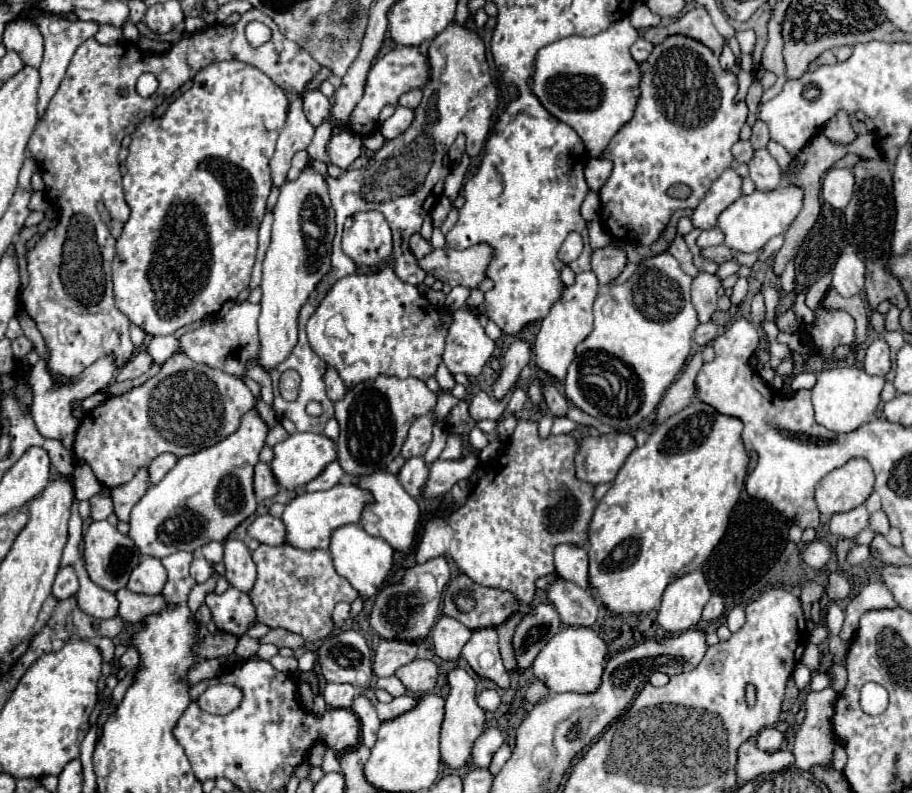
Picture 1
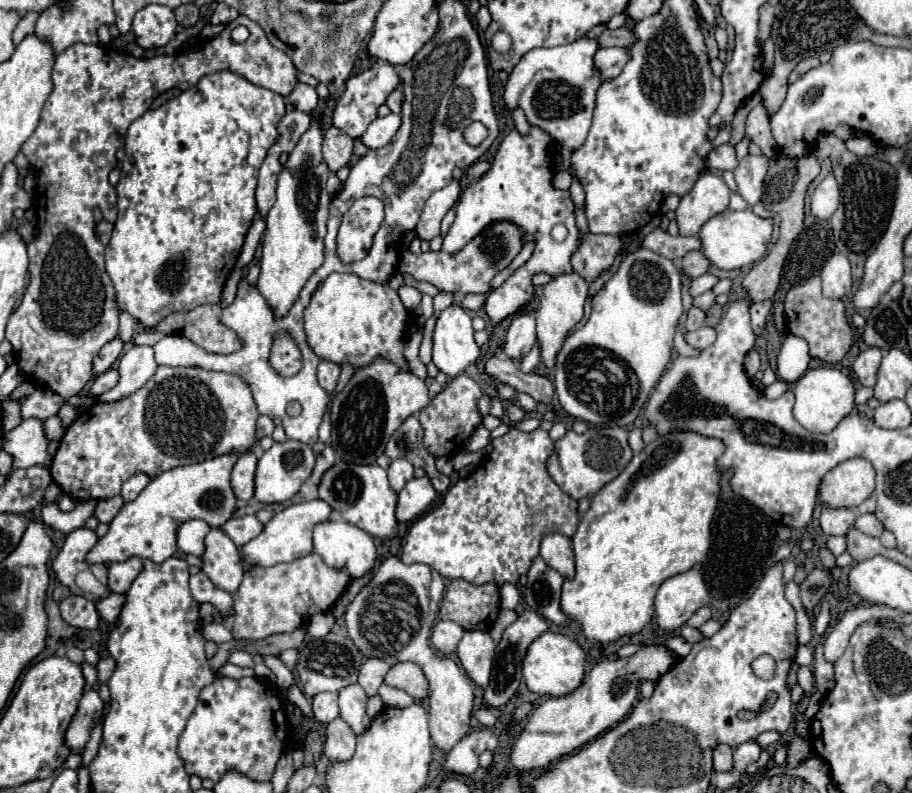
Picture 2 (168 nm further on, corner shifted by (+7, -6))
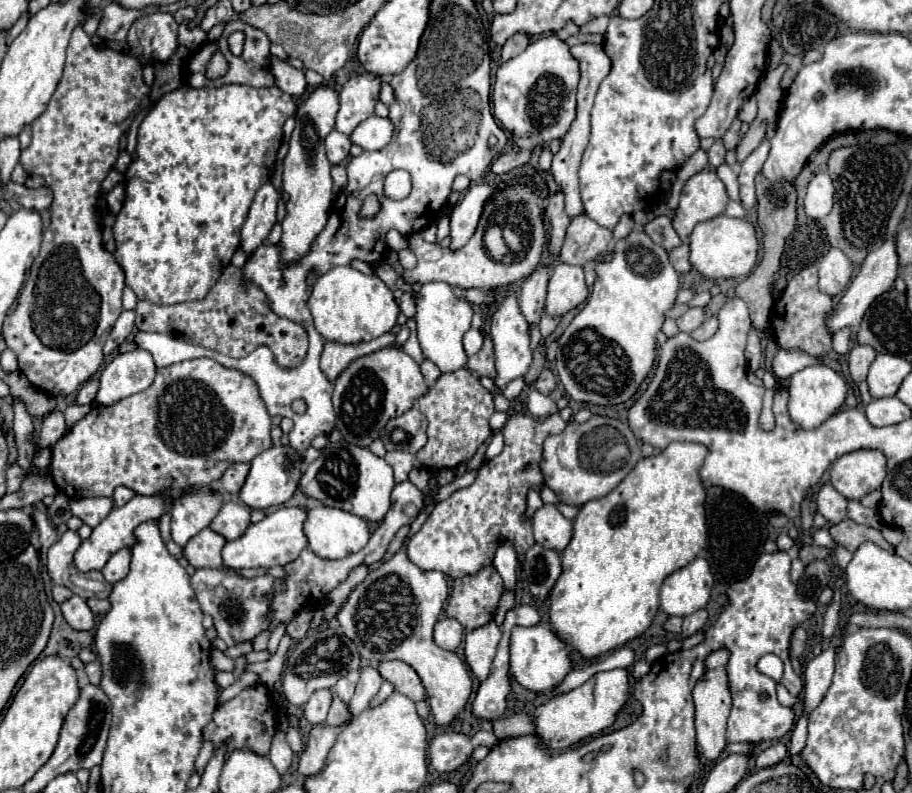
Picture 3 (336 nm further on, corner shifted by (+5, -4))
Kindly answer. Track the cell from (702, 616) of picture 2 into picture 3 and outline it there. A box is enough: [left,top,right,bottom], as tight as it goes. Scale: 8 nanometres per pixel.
[682,610,708,636]

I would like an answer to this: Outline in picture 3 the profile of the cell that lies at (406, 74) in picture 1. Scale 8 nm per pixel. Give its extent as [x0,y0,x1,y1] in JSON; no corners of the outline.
[336,76,380,134]

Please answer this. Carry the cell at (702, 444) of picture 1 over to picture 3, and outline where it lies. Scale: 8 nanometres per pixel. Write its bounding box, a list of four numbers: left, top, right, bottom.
[548,442,708,656]

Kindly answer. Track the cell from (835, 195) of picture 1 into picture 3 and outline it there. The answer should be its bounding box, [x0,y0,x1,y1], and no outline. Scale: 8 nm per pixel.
[804,172,834,220]

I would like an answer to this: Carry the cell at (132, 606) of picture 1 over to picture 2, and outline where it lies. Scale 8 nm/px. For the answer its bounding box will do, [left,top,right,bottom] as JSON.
[96,594,124,622]

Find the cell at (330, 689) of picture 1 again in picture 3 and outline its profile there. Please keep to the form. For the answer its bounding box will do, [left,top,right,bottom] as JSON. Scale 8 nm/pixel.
[304,690,332,724]

